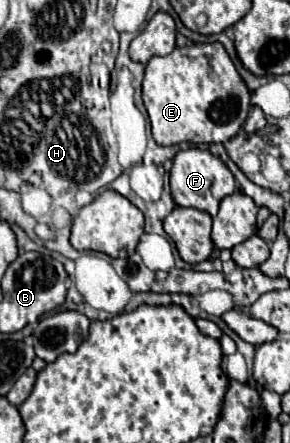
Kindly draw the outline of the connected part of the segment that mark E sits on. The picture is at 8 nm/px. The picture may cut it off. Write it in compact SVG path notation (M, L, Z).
M221 43L177 47L165 57L153 57L145 67L141 97L149 113L153 139L163 147L177 143L225 143L237 135L247 113L251 111L251 93Z

